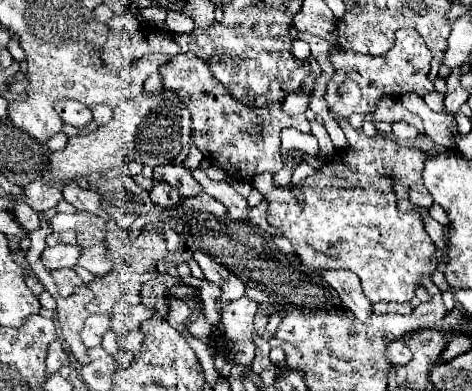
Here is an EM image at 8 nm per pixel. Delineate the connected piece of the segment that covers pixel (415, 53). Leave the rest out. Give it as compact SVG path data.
M413 28L399 30L395 46L383 56L367 56L333 46L329 50L329 60L333 64L333 76L327 82L325 102L335 118L349 118L353 112L371 114L377 110L379 100L385 96L397 98L407 92L425 96L427 92L435 90L433 82L427 78L433 54L429 52L427 44Z

